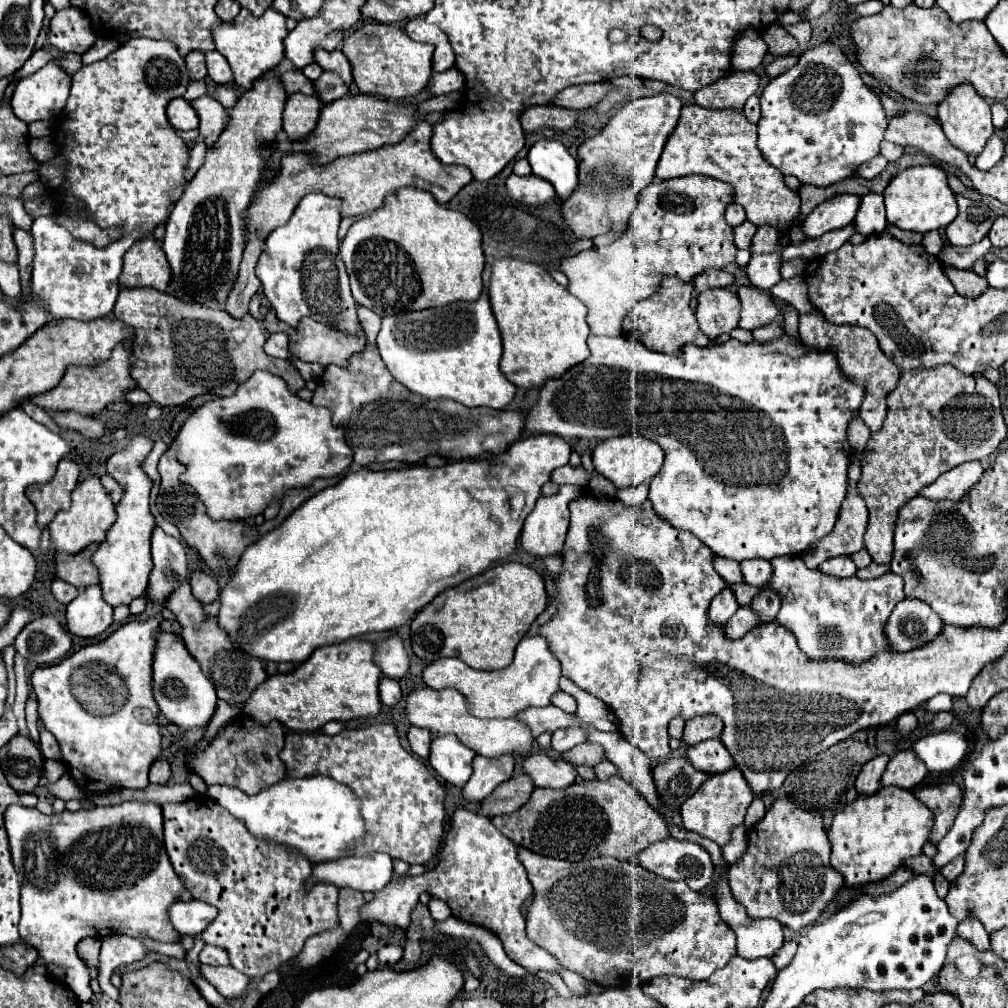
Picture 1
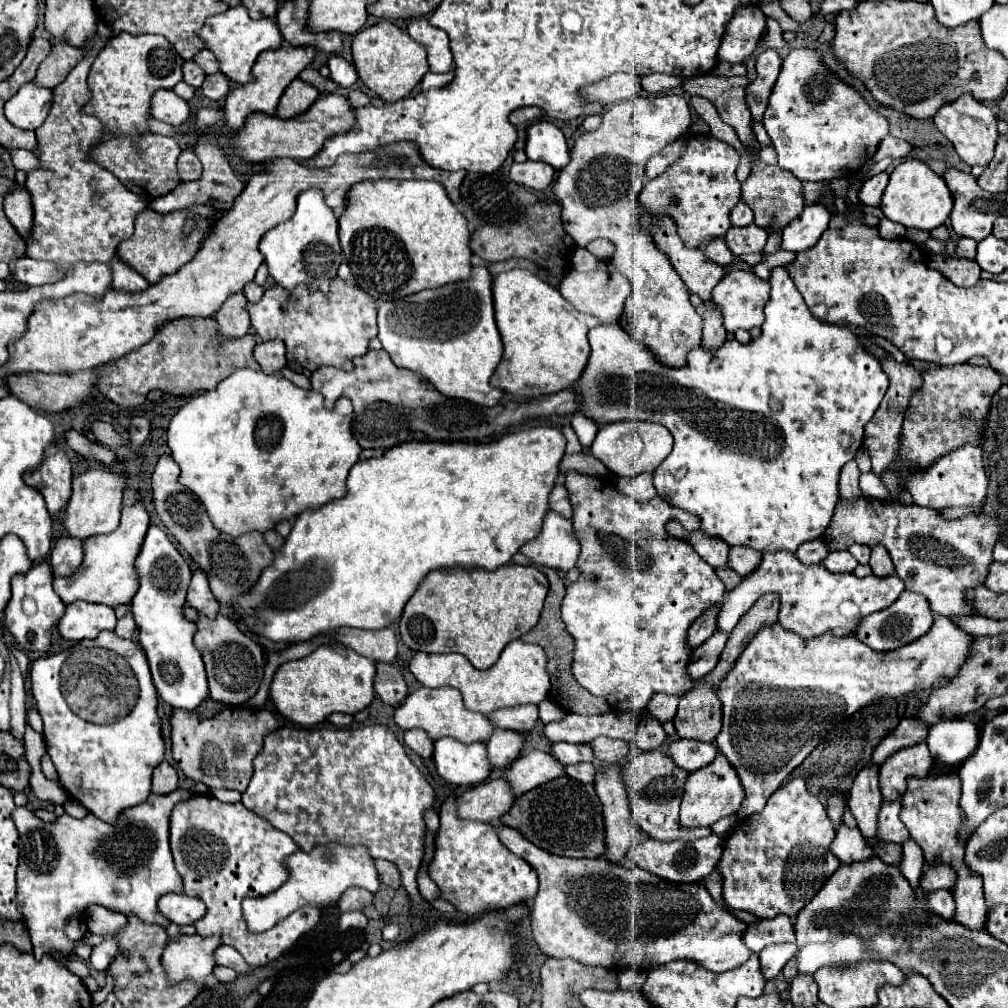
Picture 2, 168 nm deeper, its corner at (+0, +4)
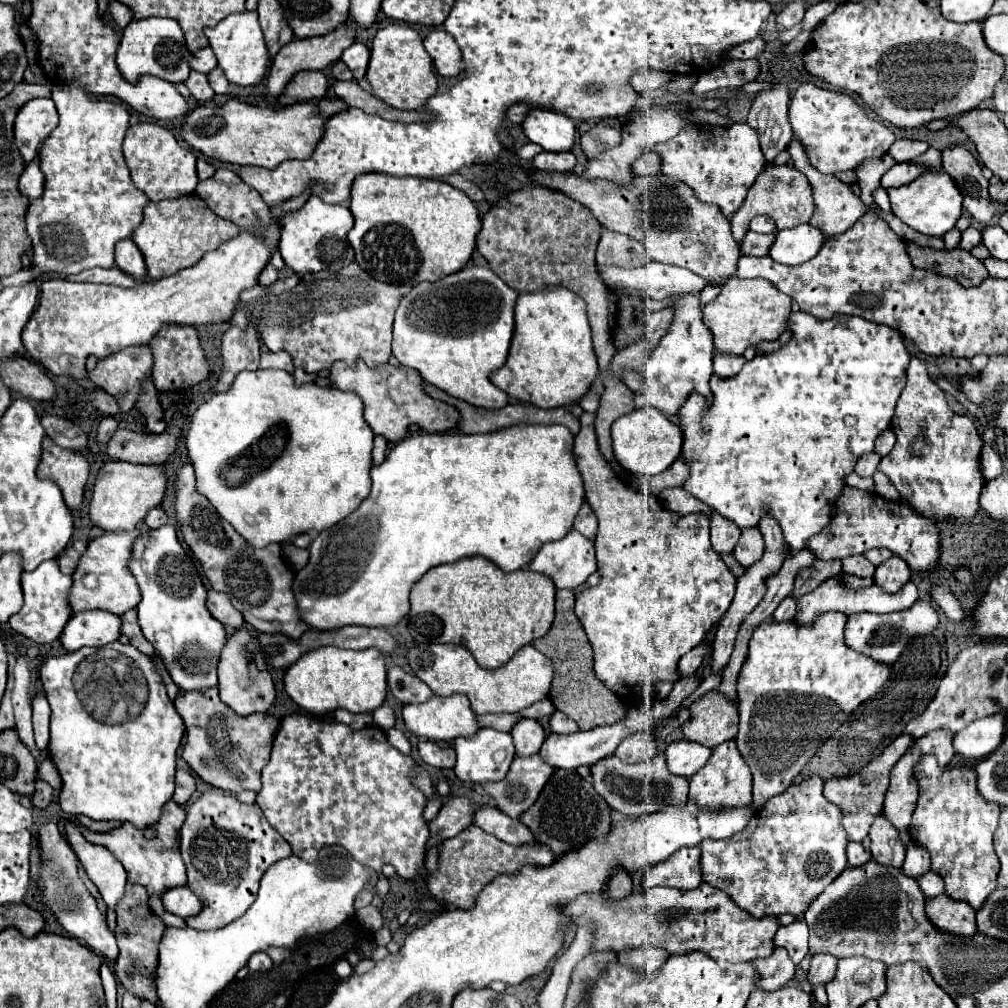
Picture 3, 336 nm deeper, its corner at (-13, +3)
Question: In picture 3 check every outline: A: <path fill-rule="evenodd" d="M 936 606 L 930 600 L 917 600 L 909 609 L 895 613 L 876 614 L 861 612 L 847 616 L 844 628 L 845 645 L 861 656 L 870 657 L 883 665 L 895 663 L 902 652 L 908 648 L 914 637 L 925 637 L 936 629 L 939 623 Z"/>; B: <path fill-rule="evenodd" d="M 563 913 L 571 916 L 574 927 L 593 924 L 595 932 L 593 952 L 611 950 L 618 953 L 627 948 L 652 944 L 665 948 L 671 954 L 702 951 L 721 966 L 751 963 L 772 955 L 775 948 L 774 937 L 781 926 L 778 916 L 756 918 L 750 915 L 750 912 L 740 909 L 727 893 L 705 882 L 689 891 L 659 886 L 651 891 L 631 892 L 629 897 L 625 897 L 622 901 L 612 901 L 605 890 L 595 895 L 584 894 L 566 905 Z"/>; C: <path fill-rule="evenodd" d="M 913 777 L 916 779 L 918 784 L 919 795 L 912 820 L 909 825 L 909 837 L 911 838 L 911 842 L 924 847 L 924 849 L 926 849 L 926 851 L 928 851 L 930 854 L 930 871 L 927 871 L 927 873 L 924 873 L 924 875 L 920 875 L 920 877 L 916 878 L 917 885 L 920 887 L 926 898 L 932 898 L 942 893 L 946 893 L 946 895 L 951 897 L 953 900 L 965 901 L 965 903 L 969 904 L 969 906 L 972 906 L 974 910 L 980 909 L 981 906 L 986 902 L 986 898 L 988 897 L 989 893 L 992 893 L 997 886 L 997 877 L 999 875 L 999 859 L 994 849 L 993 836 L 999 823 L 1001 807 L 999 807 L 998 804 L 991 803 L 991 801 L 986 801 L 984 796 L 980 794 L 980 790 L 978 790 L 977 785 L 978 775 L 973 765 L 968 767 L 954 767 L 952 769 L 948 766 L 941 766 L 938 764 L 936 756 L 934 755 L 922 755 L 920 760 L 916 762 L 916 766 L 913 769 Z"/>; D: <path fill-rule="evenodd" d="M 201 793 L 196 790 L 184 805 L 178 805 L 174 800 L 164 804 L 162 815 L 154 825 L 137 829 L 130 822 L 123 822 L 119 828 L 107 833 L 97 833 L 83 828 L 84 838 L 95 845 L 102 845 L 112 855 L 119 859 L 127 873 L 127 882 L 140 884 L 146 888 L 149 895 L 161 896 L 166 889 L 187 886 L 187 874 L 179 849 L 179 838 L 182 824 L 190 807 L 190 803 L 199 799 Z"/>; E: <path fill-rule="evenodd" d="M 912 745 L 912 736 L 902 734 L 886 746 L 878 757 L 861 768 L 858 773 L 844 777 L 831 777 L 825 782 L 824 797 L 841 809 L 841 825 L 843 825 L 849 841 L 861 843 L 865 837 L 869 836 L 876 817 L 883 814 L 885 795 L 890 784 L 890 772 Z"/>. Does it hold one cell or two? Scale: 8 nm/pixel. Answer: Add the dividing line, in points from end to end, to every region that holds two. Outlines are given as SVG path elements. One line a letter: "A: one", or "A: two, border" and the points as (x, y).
A: one
B: one
C: two, border (930, 870), (943, 881), (945, 892)
D: one
E: one

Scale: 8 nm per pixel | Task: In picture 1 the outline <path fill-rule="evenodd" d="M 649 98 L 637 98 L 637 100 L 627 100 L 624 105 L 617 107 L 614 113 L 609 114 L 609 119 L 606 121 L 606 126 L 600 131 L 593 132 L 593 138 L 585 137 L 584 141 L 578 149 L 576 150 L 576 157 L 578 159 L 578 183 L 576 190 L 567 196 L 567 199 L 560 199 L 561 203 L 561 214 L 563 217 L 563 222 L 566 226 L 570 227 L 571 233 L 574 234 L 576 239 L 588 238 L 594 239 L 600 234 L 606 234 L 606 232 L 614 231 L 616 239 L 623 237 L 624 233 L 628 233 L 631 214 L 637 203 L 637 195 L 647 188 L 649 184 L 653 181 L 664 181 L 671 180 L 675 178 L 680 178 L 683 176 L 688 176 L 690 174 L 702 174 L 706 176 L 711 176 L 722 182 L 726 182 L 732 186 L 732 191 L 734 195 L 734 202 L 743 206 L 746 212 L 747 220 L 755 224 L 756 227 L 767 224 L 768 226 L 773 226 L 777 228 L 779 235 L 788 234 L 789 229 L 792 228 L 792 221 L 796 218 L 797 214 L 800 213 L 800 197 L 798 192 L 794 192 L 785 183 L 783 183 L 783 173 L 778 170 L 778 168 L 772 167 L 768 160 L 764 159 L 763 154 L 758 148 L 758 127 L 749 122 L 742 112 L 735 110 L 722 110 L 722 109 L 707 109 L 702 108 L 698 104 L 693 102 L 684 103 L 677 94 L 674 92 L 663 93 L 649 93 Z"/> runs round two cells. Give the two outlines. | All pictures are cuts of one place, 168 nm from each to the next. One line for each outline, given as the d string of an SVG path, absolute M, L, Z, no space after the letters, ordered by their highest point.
M674 92L649 93L649 98L637 98L627 100L624 105L617 107L614 113L609 114L606 126L600 131L593 132L593 138L585 137L584 141L576 150L578 159L578 183L576 190L567 196L567 199L560 199L561 214L563 222L570 227L571 233L576 239L594 239L600 234L614 231L616 239L628 233L631 214L637 203L637 195L655 181L655 169L663 147L667 139L675 130L684 101Z
M693 102L685 103L675 130L667 139L655 169L655 180L664 181L690 174L711 176L732 186L734 202L743 206L747 220L756 227L767 224L777 228L779 235L788 234L792 221L800 213L800 197L783 183L783 173L772 167L758 148L758 127L749 122L742 112L735 110L707 109Z

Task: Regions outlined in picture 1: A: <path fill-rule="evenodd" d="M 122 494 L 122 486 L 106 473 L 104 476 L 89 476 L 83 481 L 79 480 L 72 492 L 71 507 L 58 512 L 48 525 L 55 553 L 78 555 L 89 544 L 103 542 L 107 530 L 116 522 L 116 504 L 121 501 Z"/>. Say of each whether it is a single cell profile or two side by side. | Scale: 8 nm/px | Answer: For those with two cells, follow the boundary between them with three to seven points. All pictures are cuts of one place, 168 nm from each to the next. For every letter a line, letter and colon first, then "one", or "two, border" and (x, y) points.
A: two, border (100, 477), (103, 489), (115, 505)

